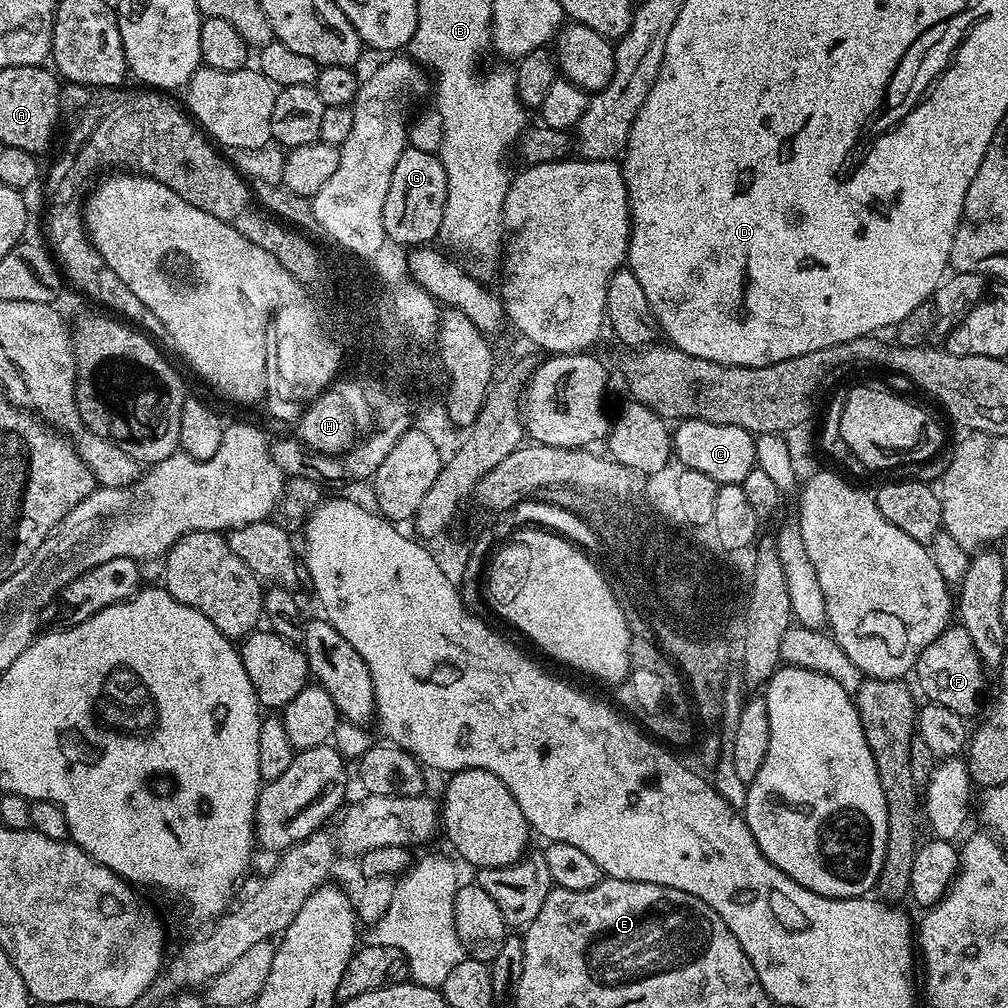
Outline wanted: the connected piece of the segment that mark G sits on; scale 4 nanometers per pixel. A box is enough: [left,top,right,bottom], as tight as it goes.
[382,147,446,246]

